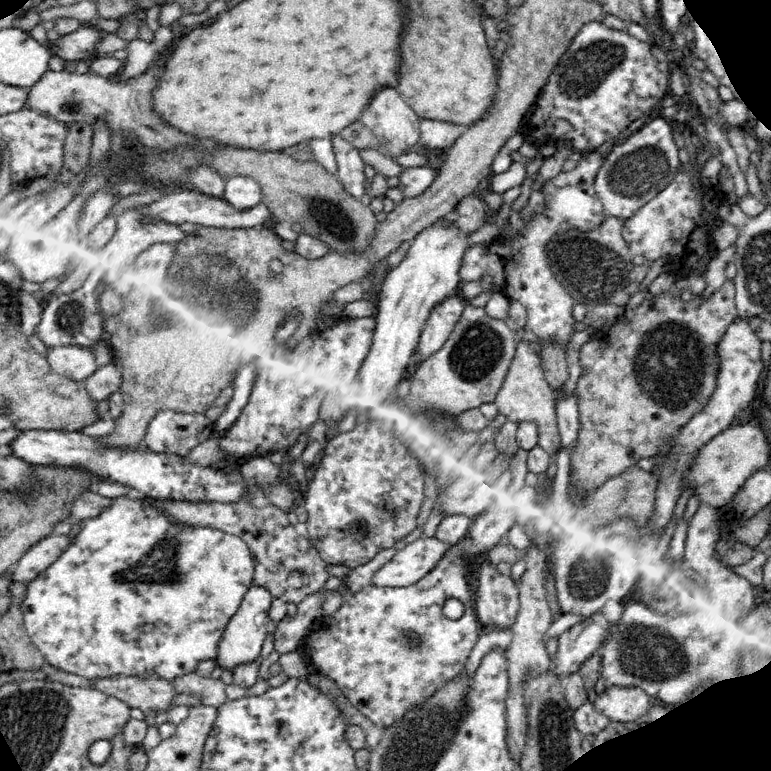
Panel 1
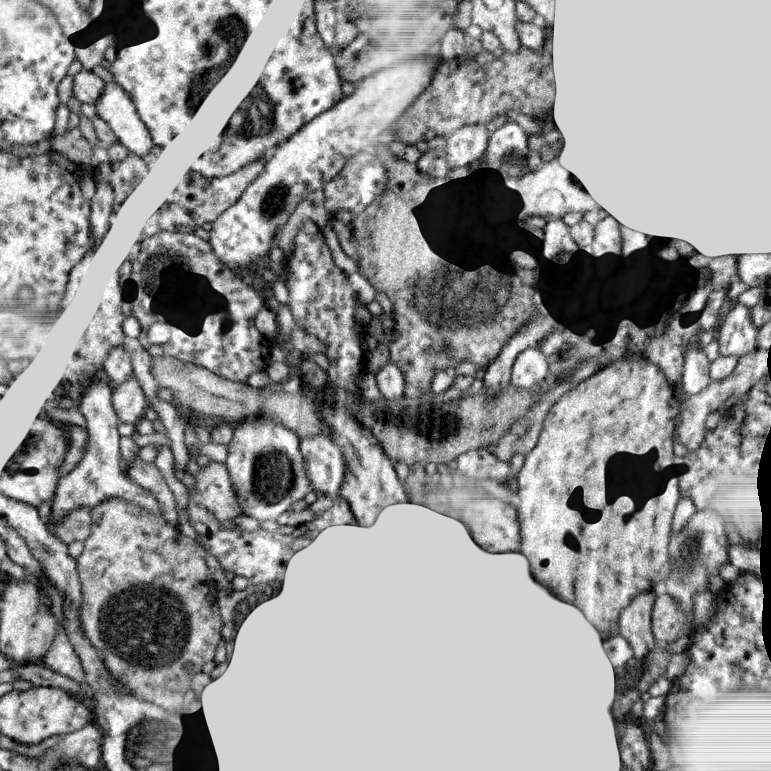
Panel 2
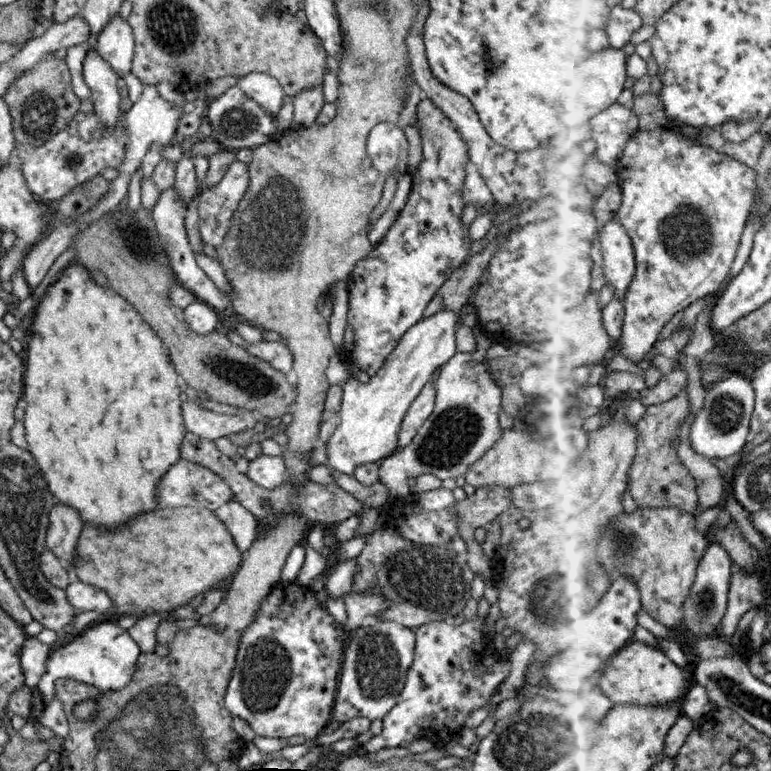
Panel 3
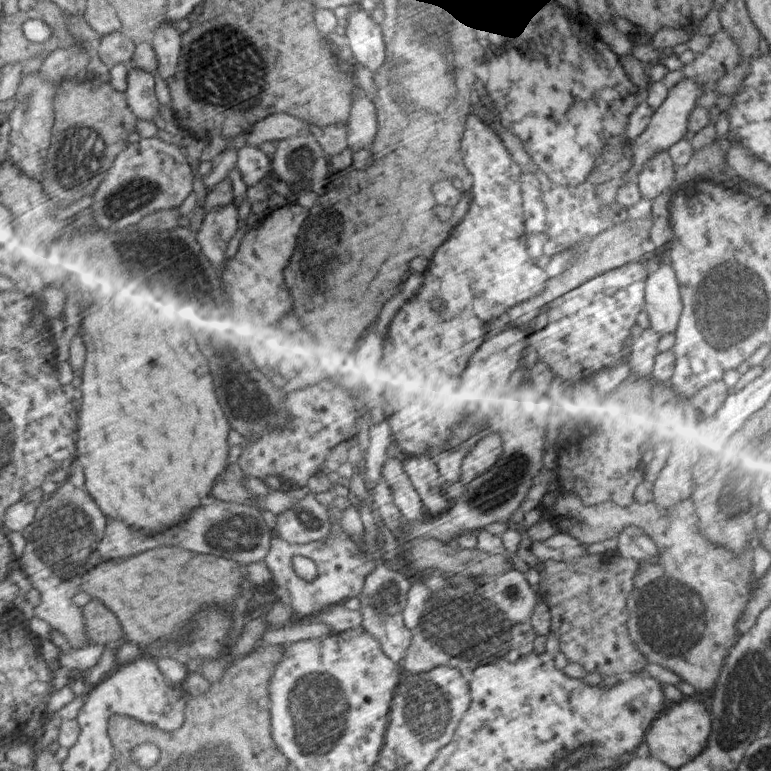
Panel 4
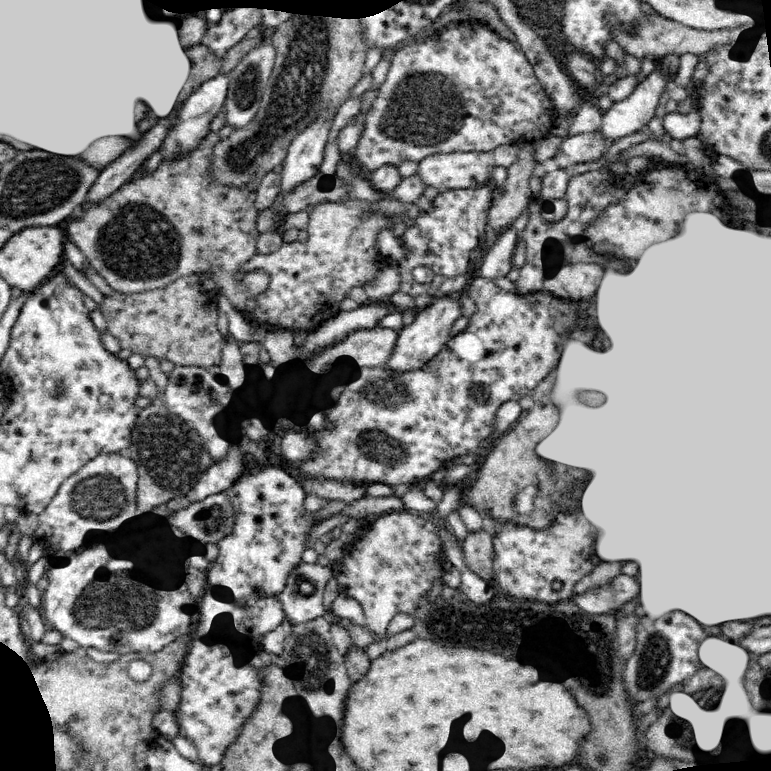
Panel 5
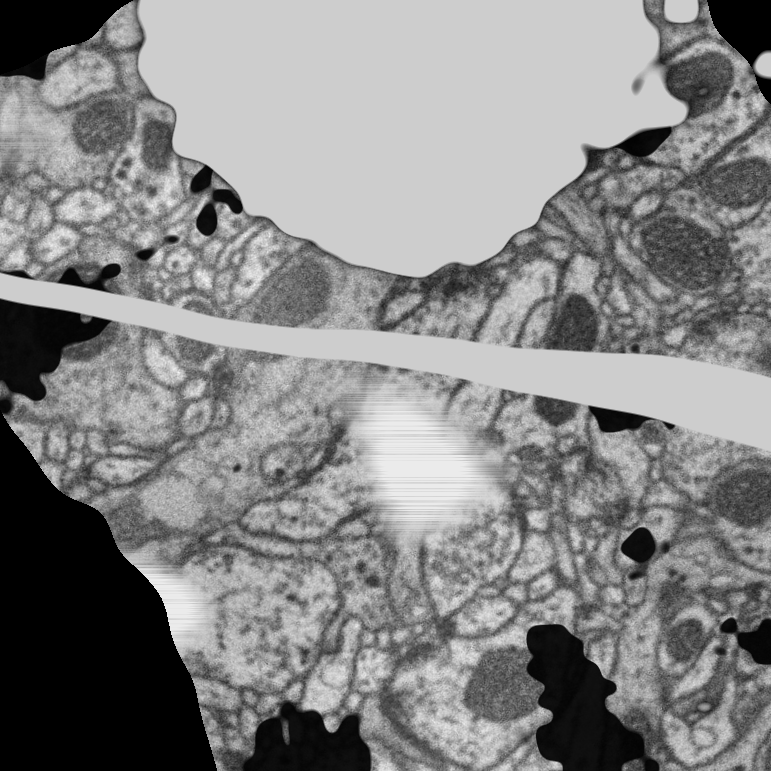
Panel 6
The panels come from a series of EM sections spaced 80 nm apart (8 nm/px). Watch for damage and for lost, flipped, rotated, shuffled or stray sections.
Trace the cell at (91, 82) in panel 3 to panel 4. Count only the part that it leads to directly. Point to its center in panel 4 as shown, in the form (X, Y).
(140, 97)

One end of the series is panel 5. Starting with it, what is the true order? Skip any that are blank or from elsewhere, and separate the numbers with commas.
5, 4, 6, 3, 1, 2

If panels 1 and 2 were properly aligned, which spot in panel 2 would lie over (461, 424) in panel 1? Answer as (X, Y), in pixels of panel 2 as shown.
(218, 419)

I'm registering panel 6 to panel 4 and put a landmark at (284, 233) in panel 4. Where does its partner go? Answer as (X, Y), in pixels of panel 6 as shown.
(257, 280)

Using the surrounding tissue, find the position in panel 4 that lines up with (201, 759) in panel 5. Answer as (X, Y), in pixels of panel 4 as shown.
(153, 659)

